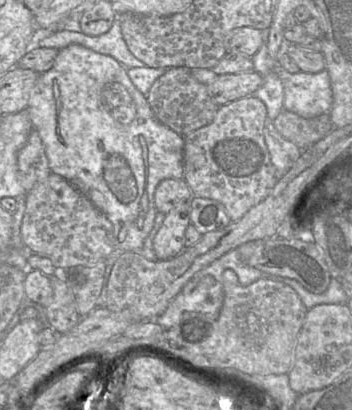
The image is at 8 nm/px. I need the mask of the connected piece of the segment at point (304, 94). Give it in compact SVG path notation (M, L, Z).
M328 71L311 74L298 72L283 79L284 109L303 118L330 115L333 93Z

